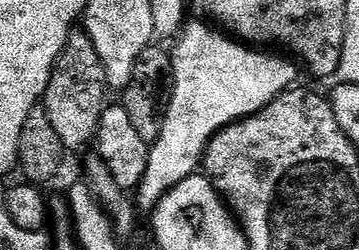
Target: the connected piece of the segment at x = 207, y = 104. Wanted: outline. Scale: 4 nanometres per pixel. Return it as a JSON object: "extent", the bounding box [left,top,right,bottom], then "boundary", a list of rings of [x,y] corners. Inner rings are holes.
{"extent":[135,21,298,212],"boundary":[[[208,21],[192,22],[182,29],[175,42],[177,47],[172,47],[173,95],[163,132],[159,132],[150,145],[147,172],[143,172],[143,180],[135,191],[136,205],[146,212],[156,210],[167,191],[198,173],[206,146],[222,128],[258,114],[296,83],[293,81],[297,78],[298,67],[288,57],[280,58],[277,52],[260,54],[257,51],[260,49],[234,40]]]}

